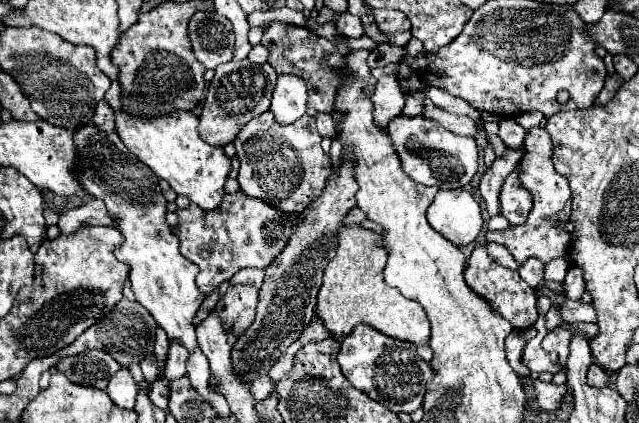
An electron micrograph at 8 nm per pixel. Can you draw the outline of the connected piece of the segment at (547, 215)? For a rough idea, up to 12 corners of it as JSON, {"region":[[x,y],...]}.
{"region":[[543,128],[525,136],[521,184],[533,210],[521,226],[487,232],[523,264],[565,256],[567,178],[551,166]]}

